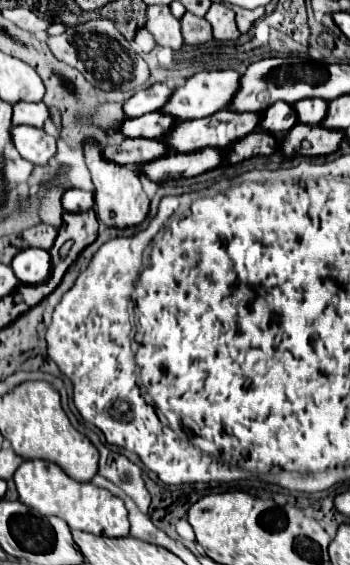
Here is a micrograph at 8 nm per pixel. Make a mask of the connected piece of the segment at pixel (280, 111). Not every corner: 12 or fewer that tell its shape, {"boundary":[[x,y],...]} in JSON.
{"boundary":[[275,103],[261,115],[261,129],[287,133],[297,123],[291,105]]}

